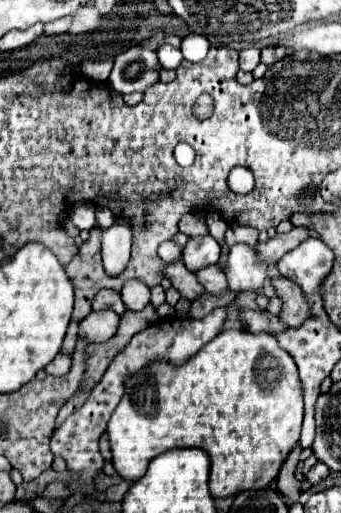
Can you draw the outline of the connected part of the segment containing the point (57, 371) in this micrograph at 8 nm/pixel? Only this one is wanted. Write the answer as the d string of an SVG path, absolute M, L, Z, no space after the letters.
M58 354L44 370L46 370L46 374L52 374L52 376L66 376L70 370L70 356Z

